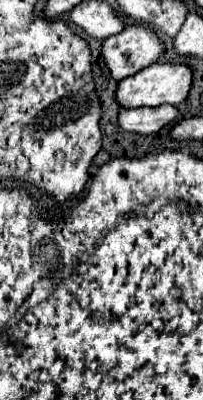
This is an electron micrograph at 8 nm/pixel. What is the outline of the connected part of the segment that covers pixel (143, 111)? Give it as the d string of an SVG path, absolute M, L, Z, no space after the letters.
M159 105L155 109L151 109L151 107L121 109L119 111L119 127L129 133L153 135L159 129L163 129L167 123L171 123L175 117L177 117L175 105Z

